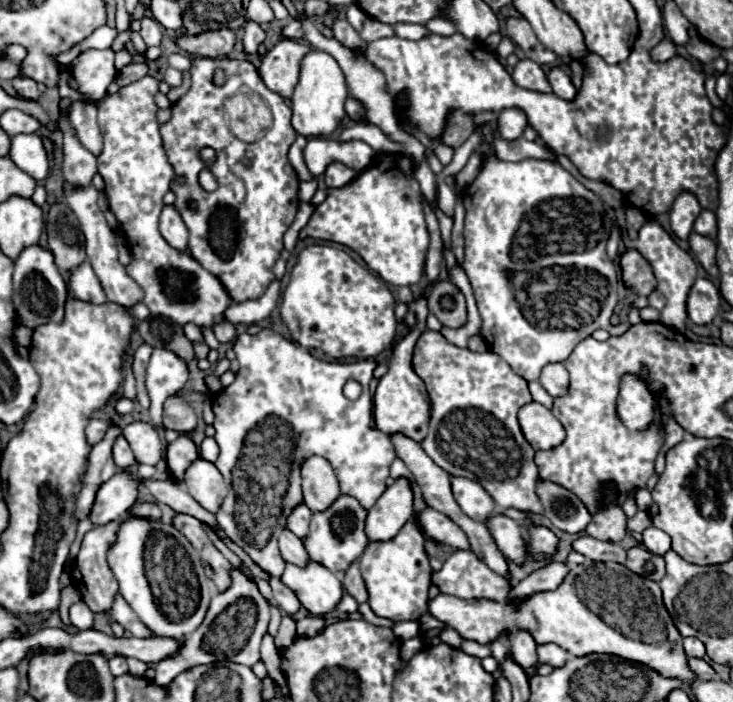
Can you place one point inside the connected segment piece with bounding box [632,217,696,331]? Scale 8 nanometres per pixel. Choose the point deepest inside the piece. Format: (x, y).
(675, 270)

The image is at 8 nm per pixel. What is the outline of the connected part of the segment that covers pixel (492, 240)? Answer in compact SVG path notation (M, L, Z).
M489 122L482 132L491 152L484 157L478 177L466 187L462 197L466 209L464 273L474 289L482 315L480 335L486 339L490 351L498 353L514 373L526 381L534 381L540 377L544 365L564 361L592 331L610 329L610 317L618 303L618 273L606 255L612 223L600 197L578 183L556 161L500 161L492 148Z

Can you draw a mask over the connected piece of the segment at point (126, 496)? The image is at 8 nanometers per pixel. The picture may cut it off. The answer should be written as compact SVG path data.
M118 473L110 481L102 483L96 491L92 511L88 519L94 525L104 525L122 517L138 501L138 477L134 473Z

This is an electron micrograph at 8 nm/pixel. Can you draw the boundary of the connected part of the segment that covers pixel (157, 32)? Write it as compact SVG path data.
M142 17L142 29L140 29L140 35L144 39L146 45L160 45L162 41L162 29L160 29L160 23L154 21L152 17Z

